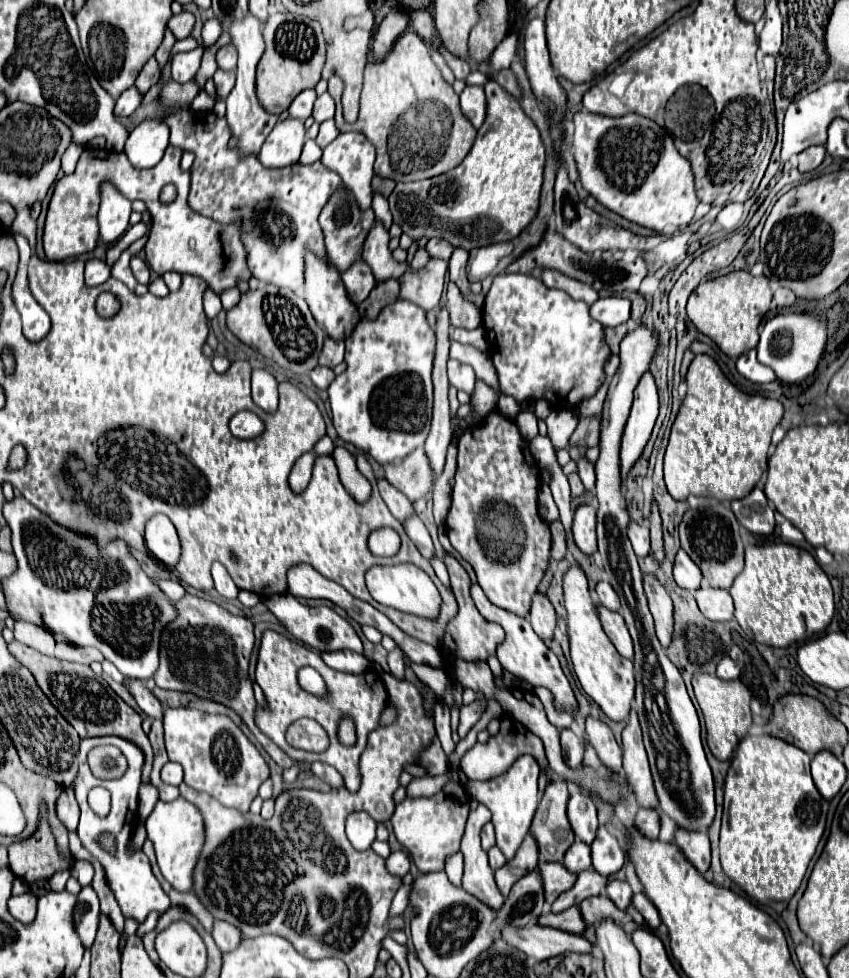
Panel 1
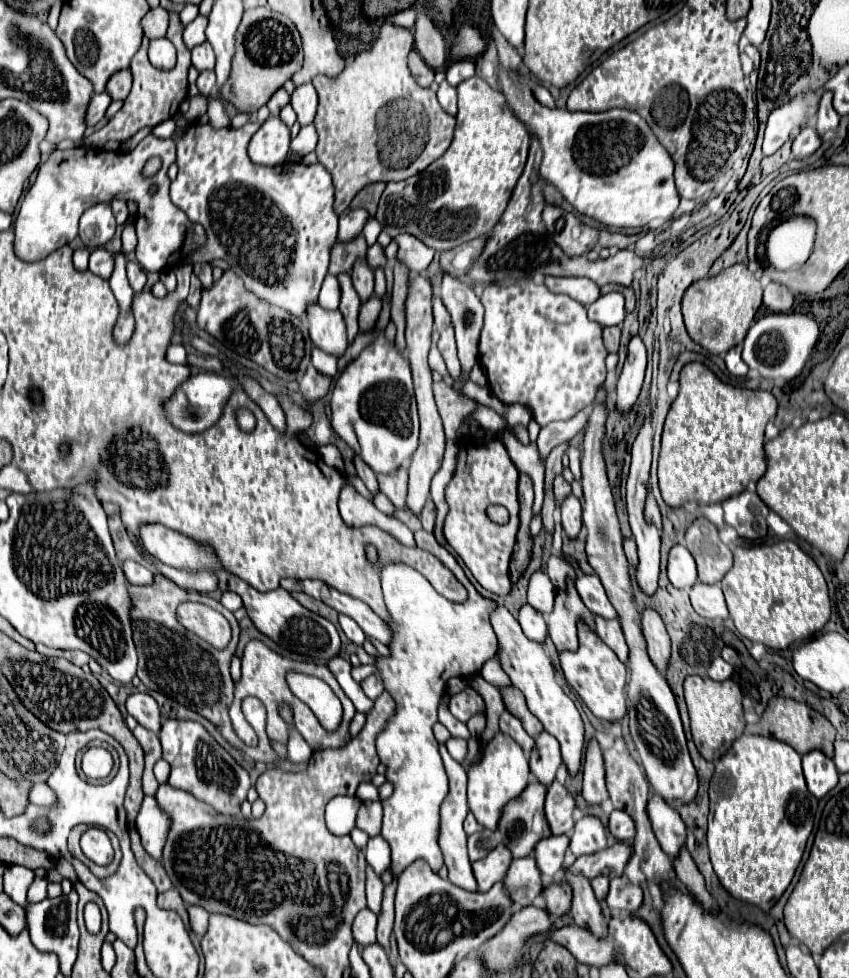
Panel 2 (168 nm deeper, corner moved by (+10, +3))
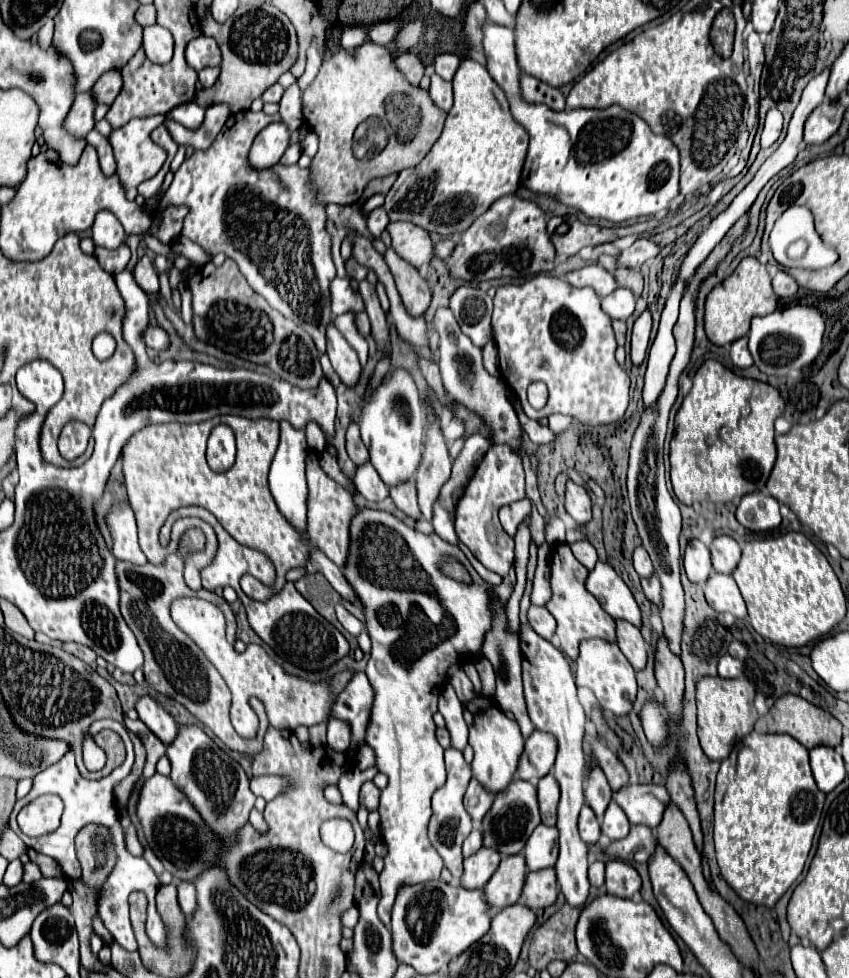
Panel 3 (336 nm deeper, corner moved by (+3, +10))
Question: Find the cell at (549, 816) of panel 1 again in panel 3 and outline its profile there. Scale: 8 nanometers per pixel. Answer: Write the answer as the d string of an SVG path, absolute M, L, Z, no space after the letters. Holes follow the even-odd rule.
M514 780L506 790L502 790L492 804L492 810L486 814L482 820L482 830L484 830L484 846L486 848L498 848L502 856L518 854L526 846L526 838L534 832L534 828L542 822L540 810L538 810L538 794L536 786L526 782L526 780Z

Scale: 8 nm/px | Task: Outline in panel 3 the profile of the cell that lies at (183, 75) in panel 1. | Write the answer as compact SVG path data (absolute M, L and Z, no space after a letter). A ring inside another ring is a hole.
M158 24L144 28L142 46L154 64L166 64L174 54L174 38L170 38L170 32Z

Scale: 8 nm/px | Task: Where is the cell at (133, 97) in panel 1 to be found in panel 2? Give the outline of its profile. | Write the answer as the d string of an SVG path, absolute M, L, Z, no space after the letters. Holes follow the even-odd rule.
M97 93L91 97L89 105L87 105L87 113L85 113L85 125L95 125L99 119L103 119L107 107L111 103L111 97L107 97L107 93Z

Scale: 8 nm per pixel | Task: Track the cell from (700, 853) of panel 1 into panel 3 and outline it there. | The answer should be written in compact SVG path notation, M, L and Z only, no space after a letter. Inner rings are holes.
M628 784L612 798L622 806L630 824L644 824L652 830L658 828L666 806L672 802L664 784Z

